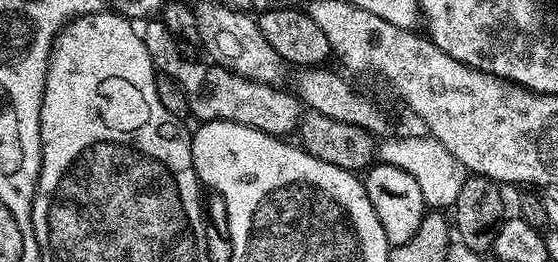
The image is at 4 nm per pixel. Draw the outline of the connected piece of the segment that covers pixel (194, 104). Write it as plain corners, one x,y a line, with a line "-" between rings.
151,17
142,24
141,34
145,41
145,49
149,49
149,57
153,61
156,72
173,77
177,85
185,93
187,110
196,115
203,123
213,121
229,121
237,125
252,127
267,135
287,137
296,130
301,114
301,100
298,94
283,91
282,86
271,86
247,80
227,68
218,67
211,61
201,63
198,58
186,60
177,53
178,39
163,23
162,18

